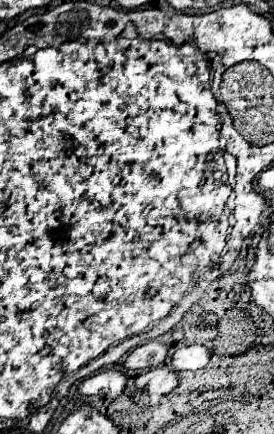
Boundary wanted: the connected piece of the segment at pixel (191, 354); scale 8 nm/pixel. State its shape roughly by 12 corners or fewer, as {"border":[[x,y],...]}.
{"border":[[204,345],[182,347],[172,355],[172,367],[204,369],[210,351]]}

